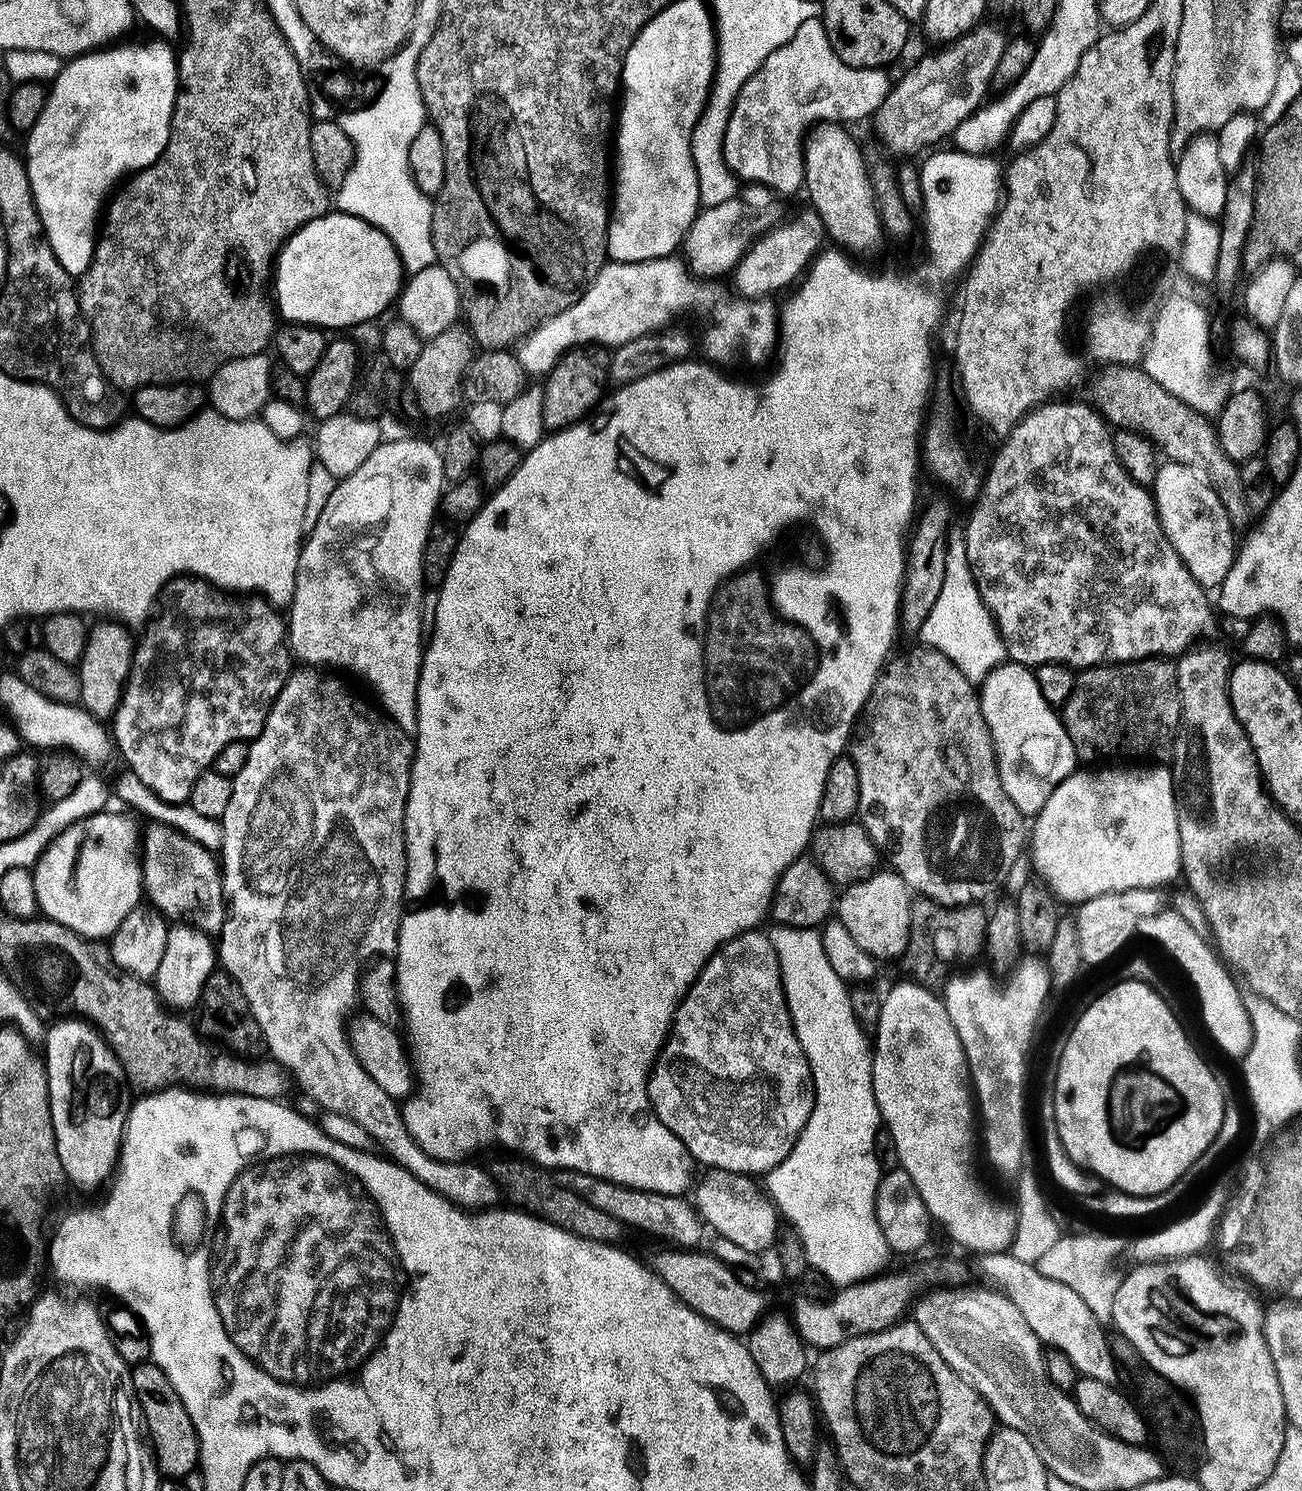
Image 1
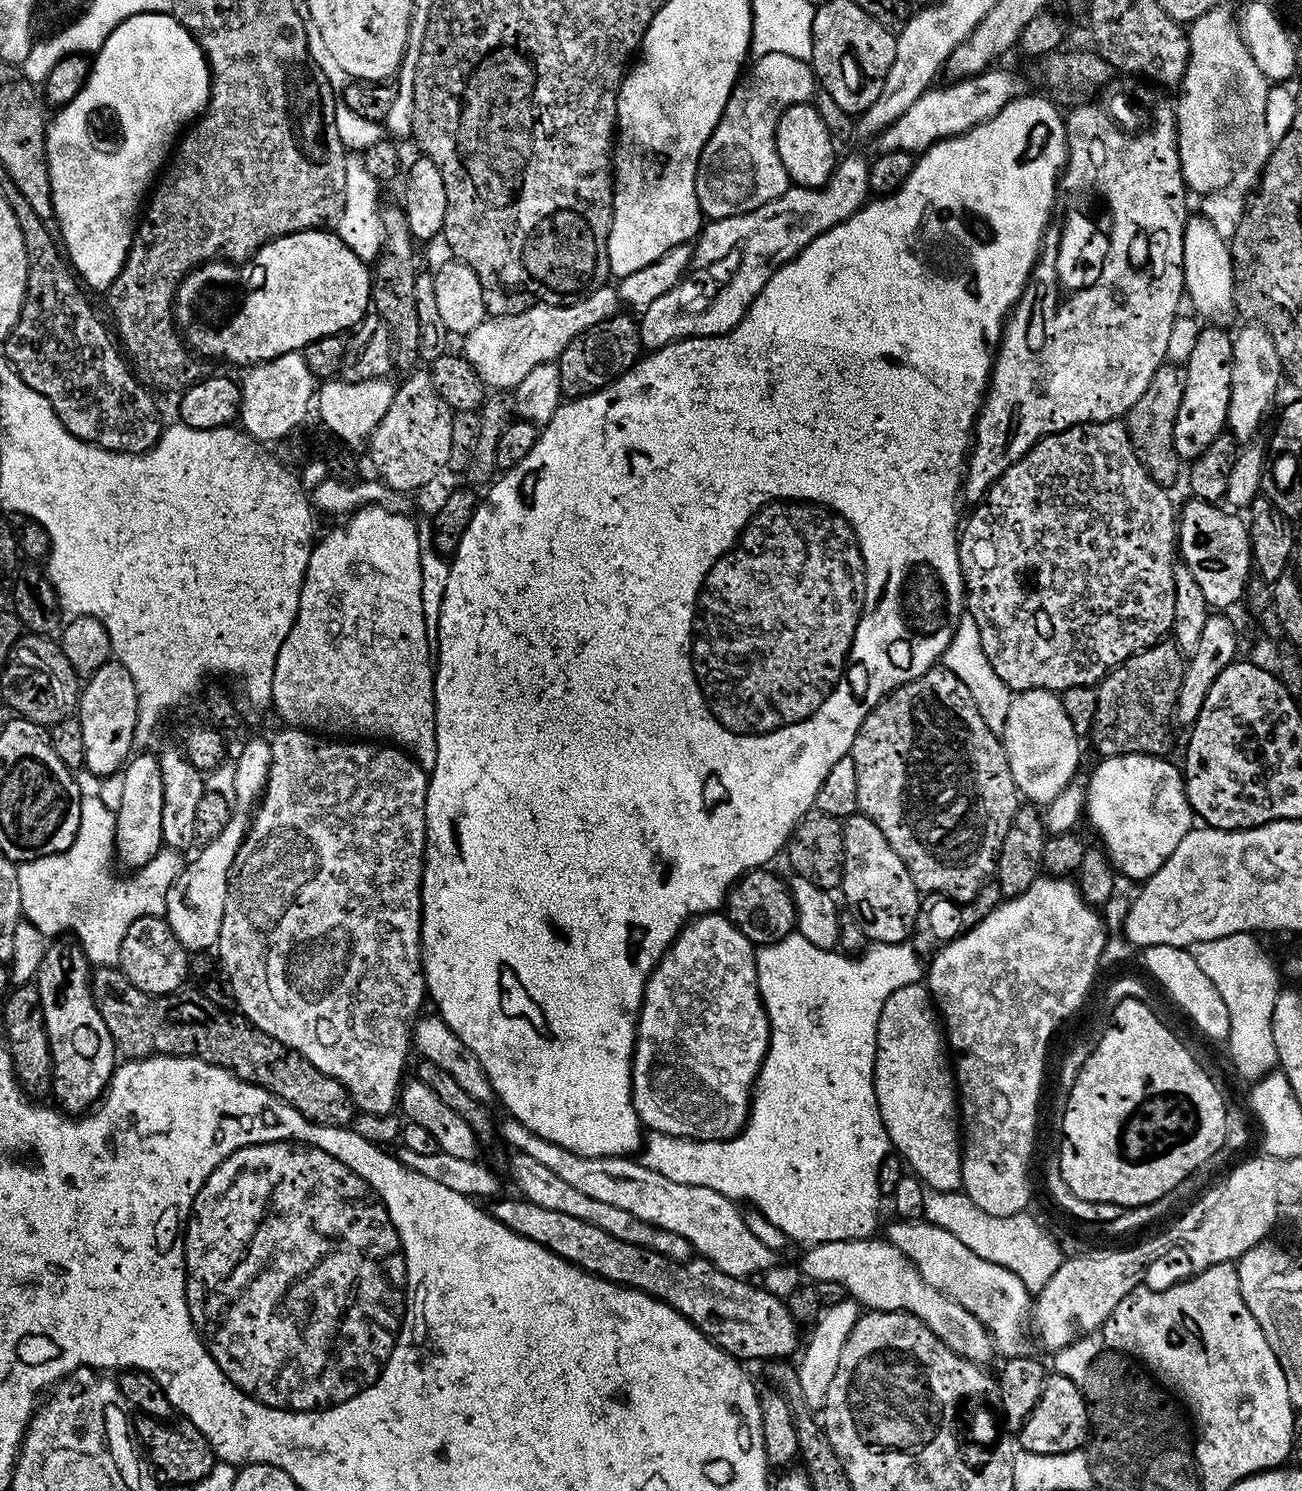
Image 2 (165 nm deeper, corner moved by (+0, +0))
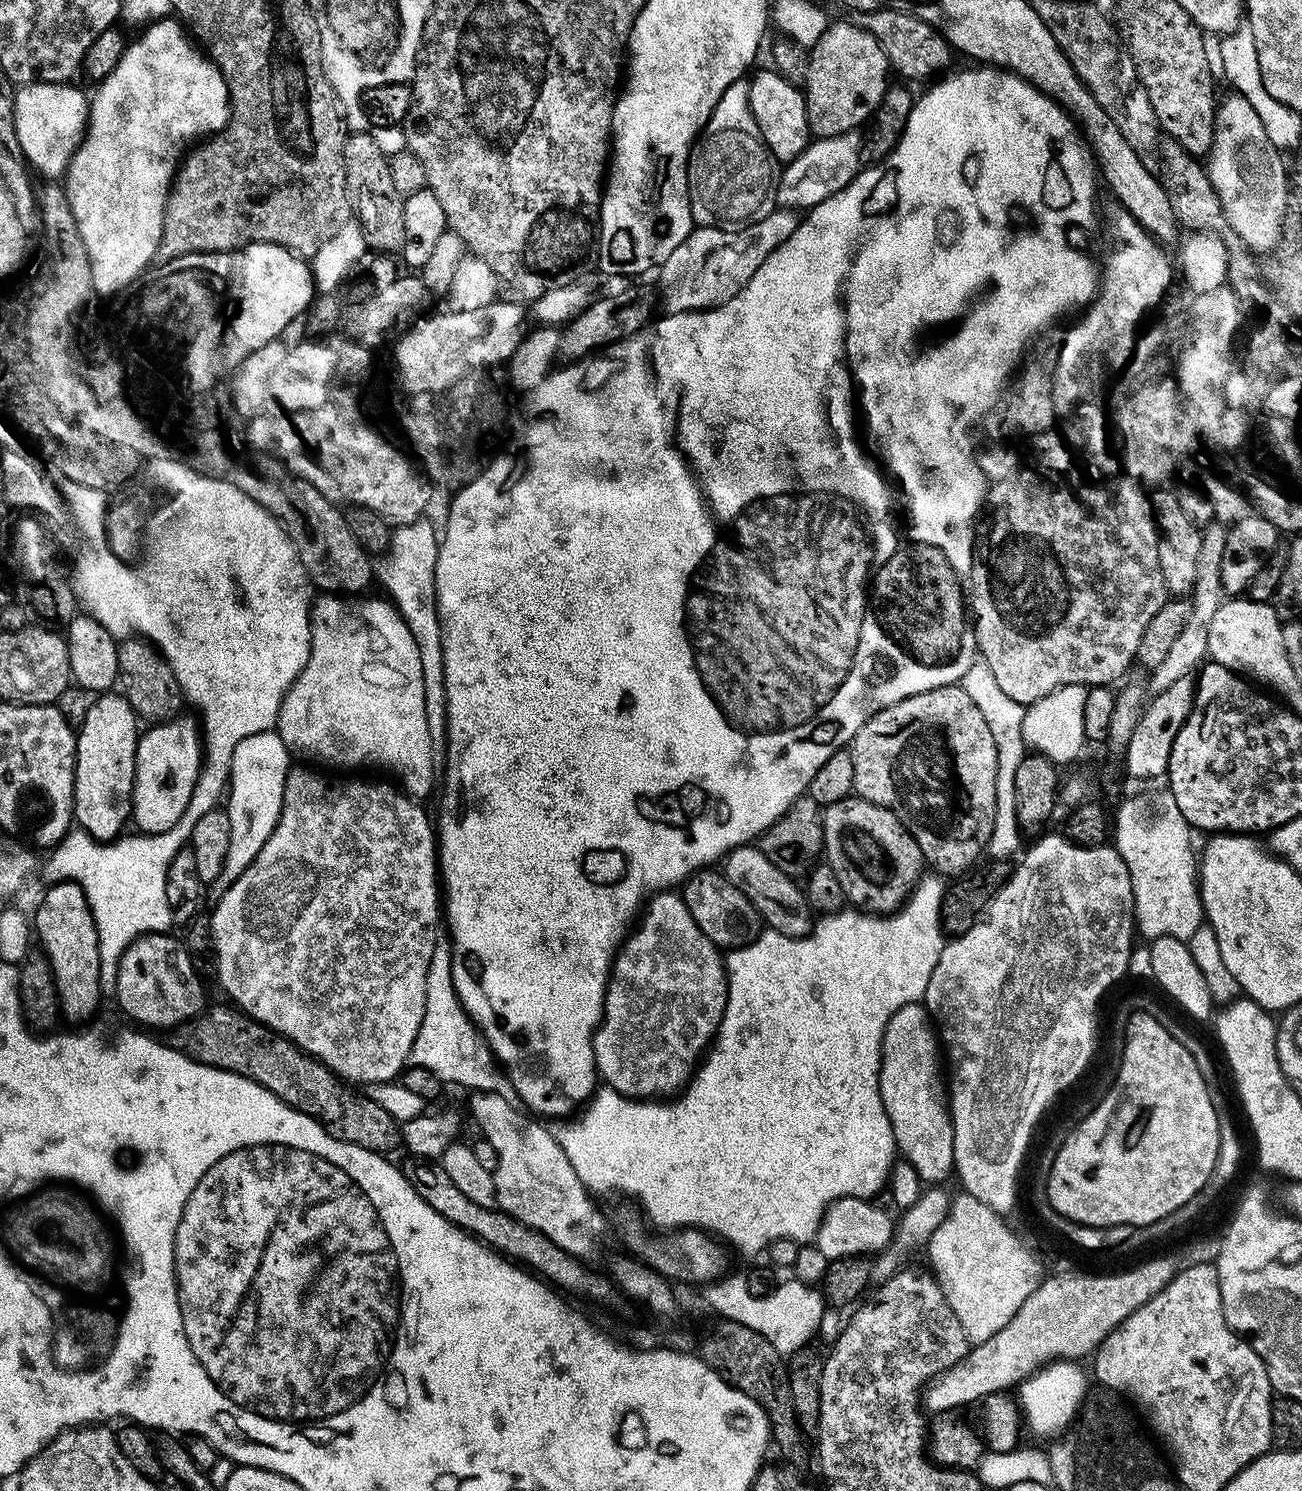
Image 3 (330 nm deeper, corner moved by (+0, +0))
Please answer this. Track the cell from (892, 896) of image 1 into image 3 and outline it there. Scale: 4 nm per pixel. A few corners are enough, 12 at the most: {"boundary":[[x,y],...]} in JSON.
{"boundary":[[823,809],[823,859],[853,909],[912,895],[924,855],[893,812]]}

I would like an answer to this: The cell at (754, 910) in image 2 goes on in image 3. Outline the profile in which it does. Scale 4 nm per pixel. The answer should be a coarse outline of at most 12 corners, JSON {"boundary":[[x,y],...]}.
{"boundary":[[719,871],[682,885],[690,918],[721,950],[762,931],[758,910]]}

